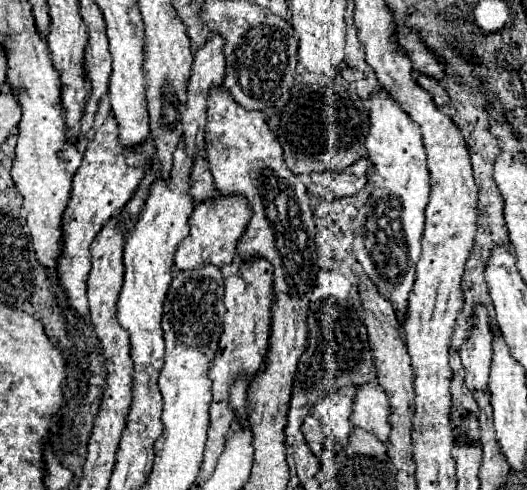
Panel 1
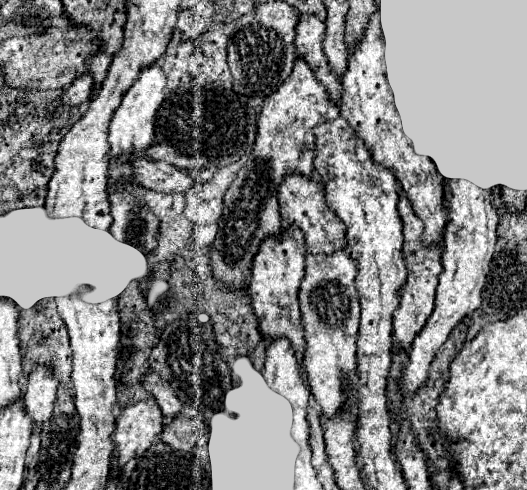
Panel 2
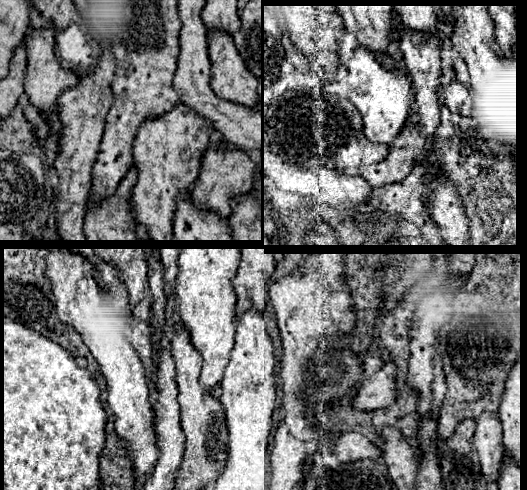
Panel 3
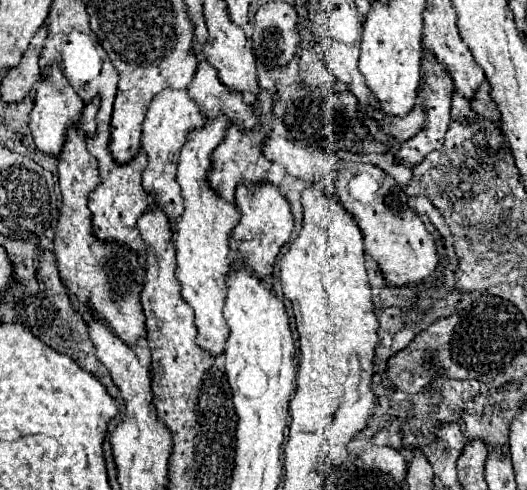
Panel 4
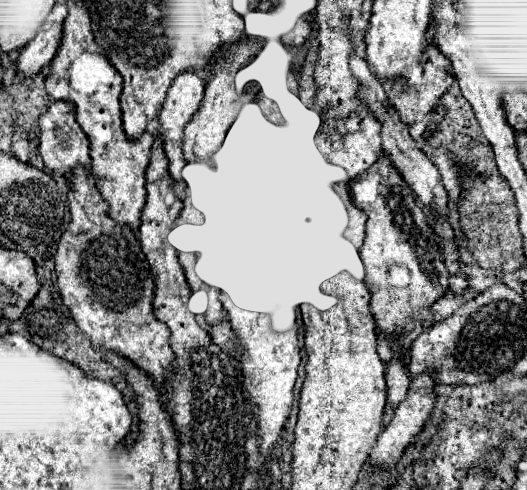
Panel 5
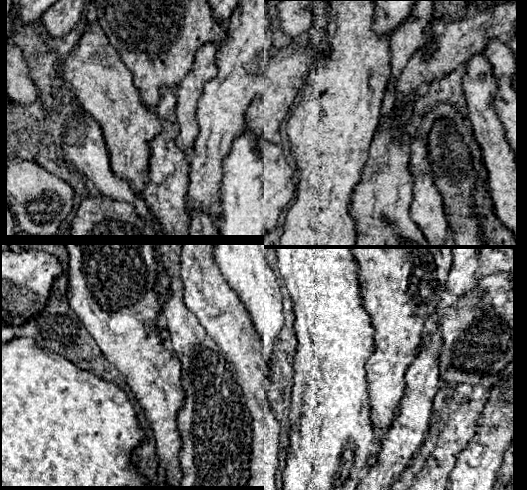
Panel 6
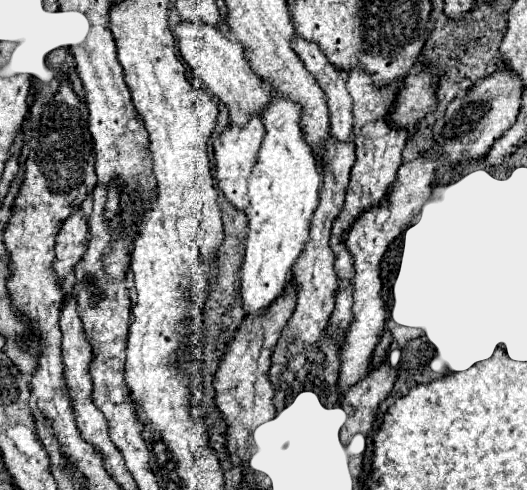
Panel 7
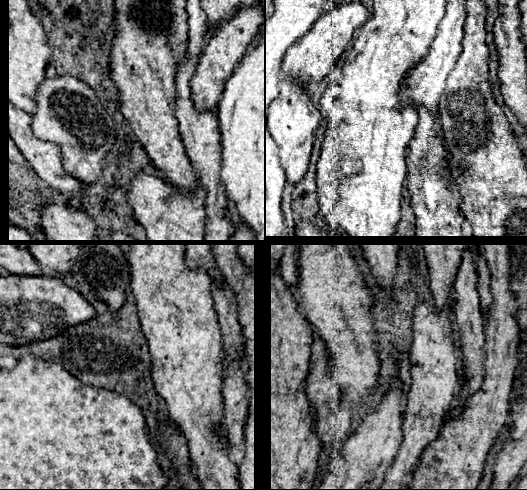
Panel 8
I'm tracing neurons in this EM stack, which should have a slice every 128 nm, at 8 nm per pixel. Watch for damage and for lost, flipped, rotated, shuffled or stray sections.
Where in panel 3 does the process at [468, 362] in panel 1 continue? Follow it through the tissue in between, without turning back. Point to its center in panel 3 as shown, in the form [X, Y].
[489, 430]

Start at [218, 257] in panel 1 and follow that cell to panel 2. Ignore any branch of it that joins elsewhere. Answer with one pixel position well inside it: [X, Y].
[300, 200]

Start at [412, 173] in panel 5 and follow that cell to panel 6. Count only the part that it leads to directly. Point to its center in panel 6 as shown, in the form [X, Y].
[428, 211]

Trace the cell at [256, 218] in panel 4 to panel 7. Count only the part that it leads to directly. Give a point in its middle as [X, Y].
[235, 150]

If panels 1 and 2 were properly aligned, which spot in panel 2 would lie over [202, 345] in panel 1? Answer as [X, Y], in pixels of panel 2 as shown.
[324, 345]

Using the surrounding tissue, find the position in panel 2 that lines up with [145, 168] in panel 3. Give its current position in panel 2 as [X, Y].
[378, 174]

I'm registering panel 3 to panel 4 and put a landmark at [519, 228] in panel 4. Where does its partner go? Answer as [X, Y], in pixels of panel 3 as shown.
[508, 233]

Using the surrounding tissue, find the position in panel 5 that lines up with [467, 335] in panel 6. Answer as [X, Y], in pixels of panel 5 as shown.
[482, 332]

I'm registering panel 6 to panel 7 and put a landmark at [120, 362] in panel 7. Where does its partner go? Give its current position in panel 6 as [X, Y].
[391, 365]

